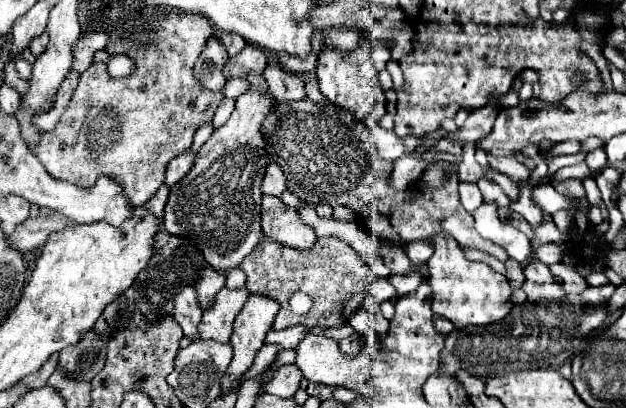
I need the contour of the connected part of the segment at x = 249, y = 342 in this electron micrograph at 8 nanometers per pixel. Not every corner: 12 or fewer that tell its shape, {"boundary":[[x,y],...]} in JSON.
{"boundary":[[251,294],[231,334],[233,360],[221,378],[235,390],[279,312],[277,300]]}

